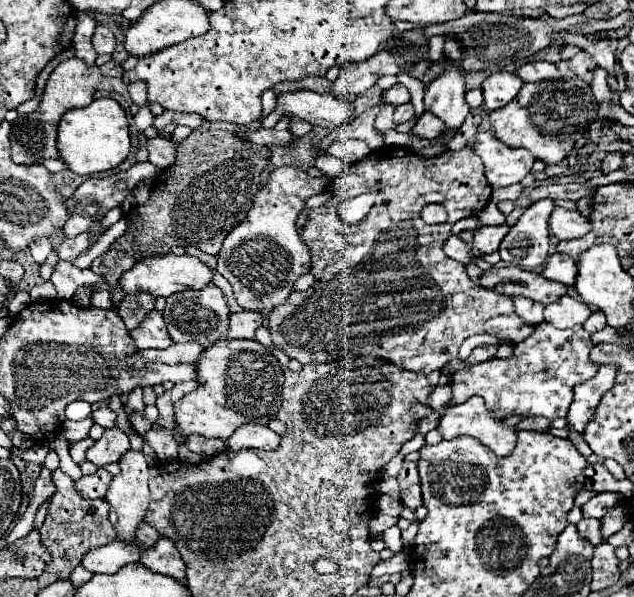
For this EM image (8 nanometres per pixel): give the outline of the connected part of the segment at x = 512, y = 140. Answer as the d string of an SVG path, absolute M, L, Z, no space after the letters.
M567 79L561 81L539 81L539 83L525 83L519 91L519 95L507 103L501 109L495 109L489 113L491 119L491 129L495 131L495 137L499 141L503 141L505 145L517 149L529 149L537 159L545 161L545 163L561 163L575 147L575 143L589 131L589 125L595 121L595 113L593 113L593 95L589 89L585 89L585 85L575 85Z

